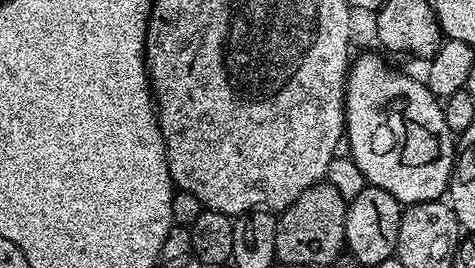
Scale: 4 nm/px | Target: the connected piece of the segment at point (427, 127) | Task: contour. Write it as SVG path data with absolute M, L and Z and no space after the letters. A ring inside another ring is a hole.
M359 56L350 61L347 73L347 86L343 93L343 115L345 117L345 144L351 147L351 160L355 163L355 168L364 176L366 183L373 188L384 188L393 198L398 200L400 205L410 206L440 199L448 191L451 182L451 171L455 168L455 158L457 155L457 140L449 130L445 122L442 103L431 93L430 88L422 79L414 80L411 76L406 76L403 72L398 72L395 68L390 68L379 56Z

